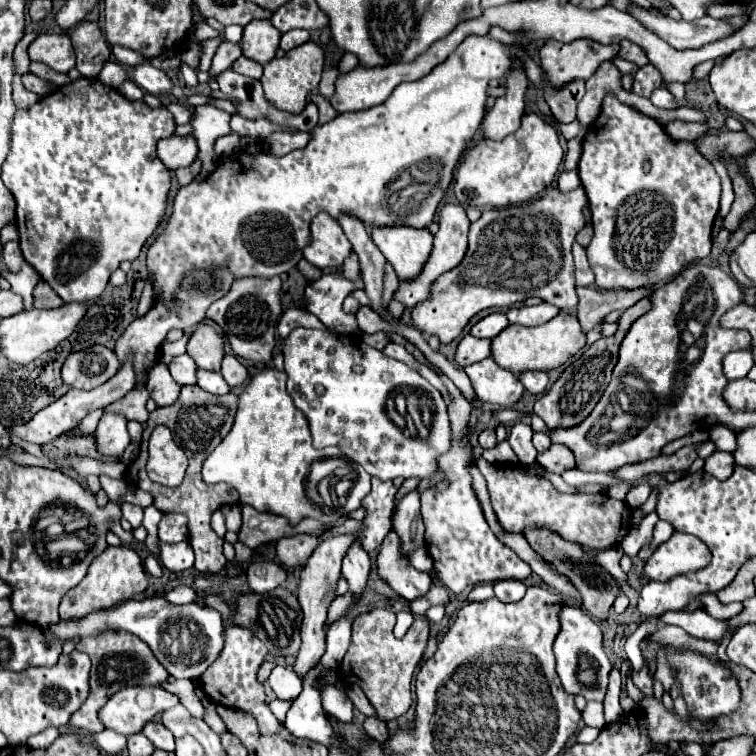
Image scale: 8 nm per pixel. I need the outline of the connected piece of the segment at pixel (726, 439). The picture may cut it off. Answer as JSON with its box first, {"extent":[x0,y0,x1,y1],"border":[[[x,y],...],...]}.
{"extent":[710,426,736,452],"border":[[[714,426],[712,430],[710,430],[710,440],[720,448],[720,450],[724,450],[724,452],[734,452],[736,450],[736,436],[734,436],[734,432],[730,432],[728,428],[724,428],[724,426]]]}

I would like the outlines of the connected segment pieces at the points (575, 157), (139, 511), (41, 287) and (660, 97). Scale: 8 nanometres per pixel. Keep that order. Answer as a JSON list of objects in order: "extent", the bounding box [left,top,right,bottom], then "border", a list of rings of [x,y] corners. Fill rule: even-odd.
[{"extent":[564,136,582,170],"border":[[[576,136],[568,142],[568,152],[566,152],[566,162],[564,162],[564,168],[566,170],[576,170],[578,166],[578,160],[580,160],[580,154],[582,154],[582,136]]]},{"extent":[120,503,144,529],"border":[[[124,503],[120,506],[122,518],[127,520],[133,529],[142,524],[144,510],[140,506]]]},{"extent":[32,280,64,308],"border":[[[44,280],[36,284],[32,296],[34,296],[34,308],[60,308],[64,304],[62,298]]]},{"extent":[650,86,694,110],"border":[[[664,86],[656,88],[656,92],[652,92],[650,96],[652,104],[658,106],[658,108],[666,108],[666,110],[676,110],[680,106],[688,106],[688,108],[694,108],[694,104],[688,100],[688,98],[682,98],[682,100],[676,100]]]}]

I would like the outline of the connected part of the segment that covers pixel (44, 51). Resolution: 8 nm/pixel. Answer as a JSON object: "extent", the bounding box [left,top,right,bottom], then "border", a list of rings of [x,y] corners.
{"extent":[28,34,76,72],"border":[[[42,34],[28,48],[30,60],[44,62],[56,72],[70,72],[76,64],[76,56],[70,38],[64,34]]]}

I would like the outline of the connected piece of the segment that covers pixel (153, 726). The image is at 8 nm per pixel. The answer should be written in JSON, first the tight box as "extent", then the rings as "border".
{"extent":[142,722,176,752],"border":[[[150,722],[148,726],[144,726],[142,734],[144,734],[144,736],[154,744],[154,748],[158,748],[158,750],[174,752],[174,748],[176,748],[172,732],[170,732],[164,724],[160,724],[160,722]]]}

